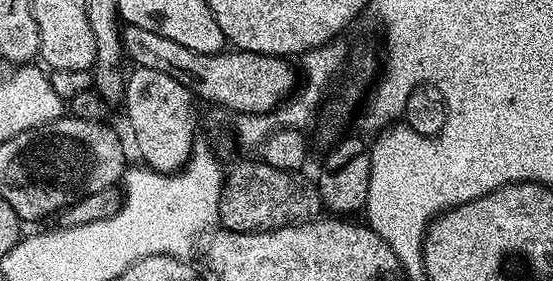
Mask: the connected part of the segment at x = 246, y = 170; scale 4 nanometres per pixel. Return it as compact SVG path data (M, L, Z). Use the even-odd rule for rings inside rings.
M260 158L239 161L225 173L217 215L220 227L227 232L266 232L320 217L321 195L316 183L305 175L304 171L275 170Z

